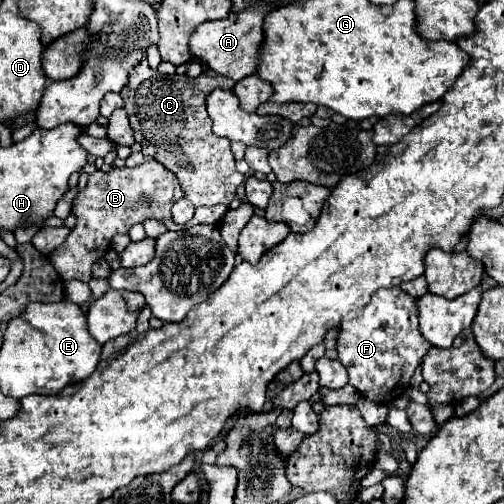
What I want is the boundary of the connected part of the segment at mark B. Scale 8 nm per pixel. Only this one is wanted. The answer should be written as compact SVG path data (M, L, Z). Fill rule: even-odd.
M145 161L143 165L133 169L113 167L109 173L95 171L93 175L89 175L87 187L79 191L79 195L73 199L71 213L75 215L77 223L67 235L67 239L61 243L61 247L51 253L49 259L53 267L65 281L89 281L91 265L105 257L111 239L119 233L127 233L135 223L159 219L167 229L179 229L179 225L171 219L171 205L181 197L183 189L179 187L179 181L169 169L165 169L157 161Z

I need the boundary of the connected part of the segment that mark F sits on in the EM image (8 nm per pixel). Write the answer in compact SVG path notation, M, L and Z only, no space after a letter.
M397 287L379 289L361 311L349 311L339 325L337 351L339 361L349 373L349 383L375 403L391 401L397 393L403 395L411 375L429 349L431 343L419 335L419 311L415 299Z

